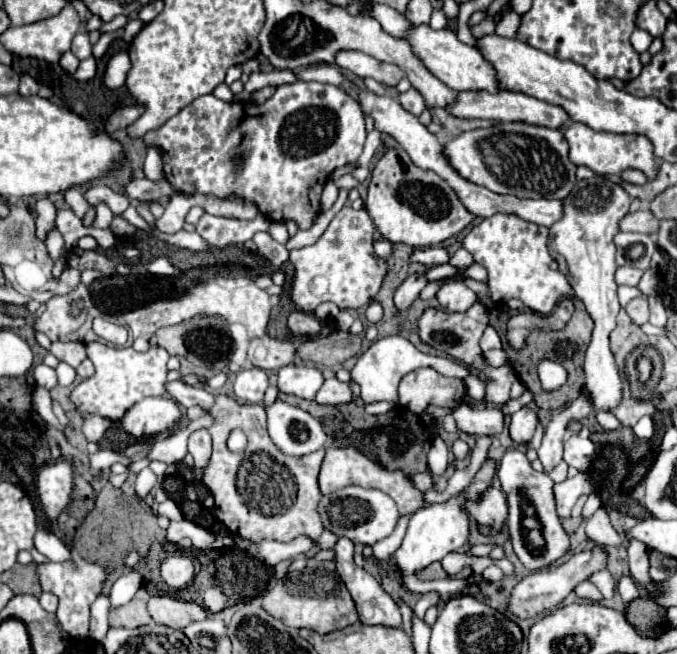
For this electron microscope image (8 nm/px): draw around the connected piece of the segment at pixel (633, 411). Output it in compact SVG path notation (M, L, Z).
M623 391L623 401L619 403L619 407L615 407L615 411L611 411L621 425L633 427L643 415L653 415L655 409L647 403L637 403L635 399L631 399L629 391Z

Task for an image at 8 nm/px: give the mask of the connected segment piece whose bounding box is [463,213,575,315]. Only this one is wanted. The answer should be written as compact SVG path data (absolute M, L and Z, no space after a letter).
M493 215L483 219L463 239L463 247L473 255L475 263L483 265L489 271L489 289L495 303L507 303L509 299L523 301L525 307L547 315L555 303L563 297L573 299L573 287L567 283L567 277L561 271L553 271L551 255L547 249L549 229L529 223L517 215Z

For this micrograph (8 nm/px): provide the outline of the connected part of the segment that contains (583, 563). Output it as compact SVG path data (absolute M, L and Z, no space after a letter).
M595 547L595 549L589 549L589 551L581 551L577 555L571 555L569 561L565 561L561 565L553 565L549 569L543 569L543 571L537 571L537 573L527 575L513 589L509 609L517 617L525 619L525 617L533 617L533 615L537 615L541 611L549 611L549 609L557 607L581 581L587 581L593 573L603 571L607 567L607 555L609 553L603 547Z

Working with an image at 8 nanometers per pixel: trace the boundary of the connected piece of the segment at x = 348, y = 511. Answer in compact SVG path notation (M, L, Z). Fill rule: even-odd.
M349 485L345 489L321 497L319 515L323 527L333 531L337 537L349 537L353 543L361 543L361 545L373 545L389 537L401 517L395 507L395 501L387 493L379 489L363 489L357 485Z

